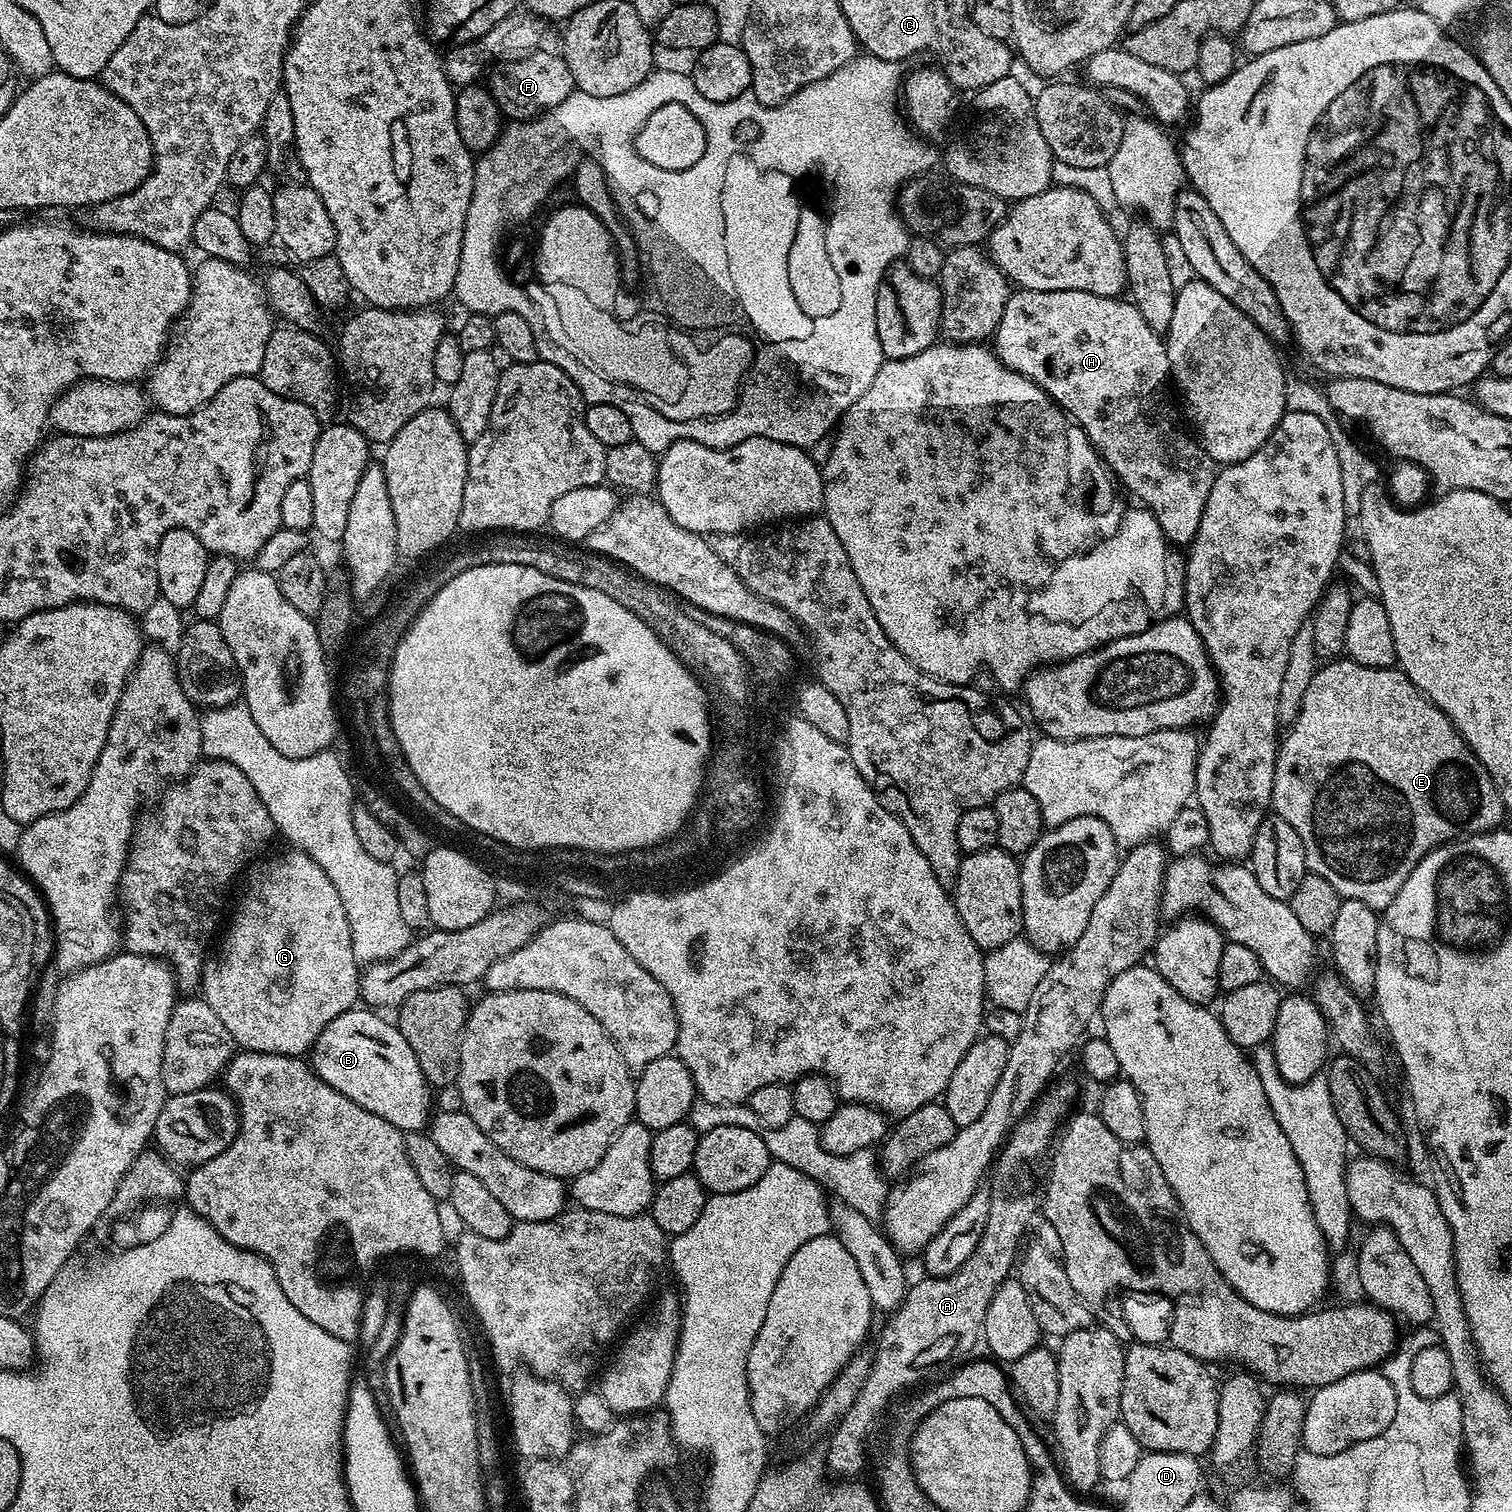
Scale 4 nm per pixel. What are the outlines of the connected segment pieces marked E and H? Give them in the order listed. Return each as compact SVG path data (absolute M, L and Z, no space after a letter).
M1336 658L1325 666L1317 667L1315 674L1310 678L1310 686L1306 686L1304 697L1300 703L1300 713L1296 721L1283 733L1276 753L1276 769L1274 770L1274 786L1272 787L1271 807L1275 815L1286 818L1294 830L1298 830L1298 838L1302 838L1302 846L1306 850L1306 862L1311 875L1326 878L1334 890L1345 900L1366 902L1366 906L1383 910L1394 902L1398 890L1402 890L1402 882L1410 878L1414 866L1422 862L1428 853L1439 848L1441 844L1450 844L1466 836L1477 836L1483 832L1494 832L1505 823L1504 803L1482 762L1470 750L1470 746L1458 734L1458 730L1446 718L1434 702L1430 702L1410 682L1410 678L1399 667L1371 668L1362 666L1358 662L1347 658Z
M1022 288L1013 291L1006 302L1002 322L998 322L994 333L995 340L996 357L1010 370L1042 386L1069 420L1083 430L1109 473L1122 488L1124 483L1125 490L1133 492L1140 499L1137 501L1154 514L1169 545L1191 544L1194 534L1198 534L1198 522L1202 522L1218 465L1176 421L1176 408L1168 397L1172 367L1168 361L1168 345L1161 333L1150 330L1142 314L1124 298L1099 296L1082 290L1043 292Z

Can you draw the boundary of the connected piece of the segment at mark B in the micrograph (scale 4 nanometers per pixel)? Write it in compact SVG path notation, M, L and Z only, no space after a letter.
M354 1006L349 1012L338 1014L310 1049L310 1063L334 1090L346 1094L350 1102L358 1102L362 1110L386 1118L390 1126L401 1132L422 1132L429 1127L434 1096L410 1042L402 1038L399 1027L383 1020L379 1011L368 1006Z

